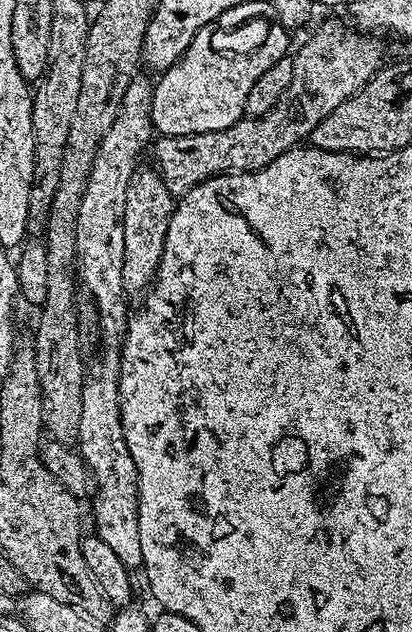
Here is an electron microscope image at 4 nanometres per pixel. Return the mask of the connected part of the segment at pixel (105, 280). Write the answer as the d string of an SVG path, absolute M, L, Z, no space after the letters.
M131 79L130 85L124 90L124 98L120 98L120 106L116 110L116 118L112 121L112 126L108 129L108 134L100 142L100 150L96 152L96 159L92 162L92 174L88 174L88 186L84 190L84 198L80 198L80 214L76 214L76 276L84 287L90 291L89 299L94 305L96 313L96 328L102 331L102 349L98 352L98 357L89 361L86 369L86 381L84 382L84 398L82 399L82 409L80 410L80 430L76 441L76 451L82 455L82 460L88 466L90 475L94 477L94 487L92 489L92 501L94 500L94 528L93 535L100 538L100 542L116 553L116 558L124 562L124 566L131 570L142 568L142 555L140 554L140 518L138 517L138 475L136 474L136 462L132 462L132 454L128 454L128 442L124 438L124 426L120 418L120 398L118 397L118 383L120 382L120 366L122 365L122 340L126 336L126 322L128 311L126 312L126 300L128 293L124 290L124 202L128 202L128 182L132 182L132 174L135 168L139 167L142 151L149 149L152 144L152 137L155 135L154 123L152 122L152 98L154 97L154 84L151 81Z

